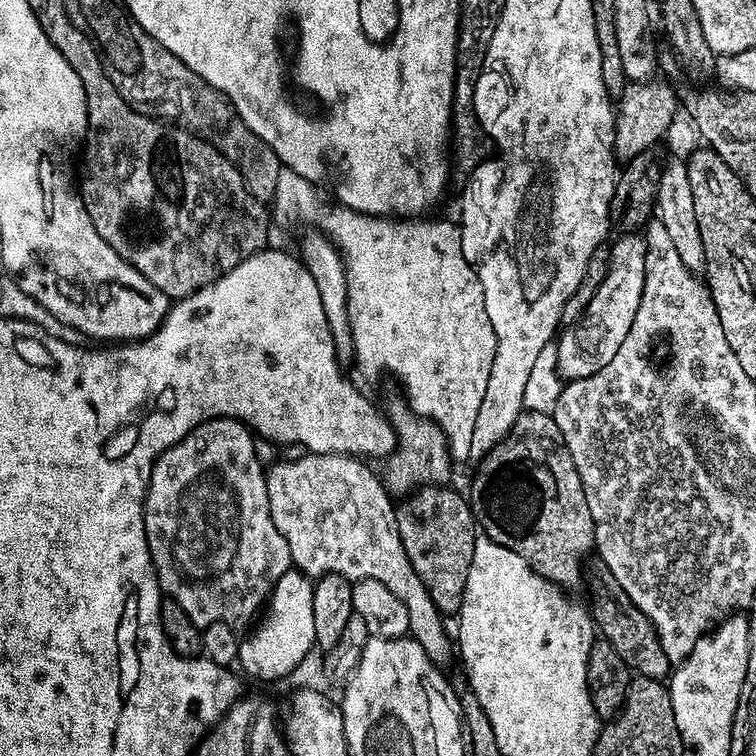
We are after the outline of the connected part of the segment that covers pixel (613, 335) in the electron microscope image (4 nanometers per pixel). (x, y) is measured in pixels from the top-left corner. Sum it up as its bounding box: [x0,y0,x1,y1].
[557,233,648,381]

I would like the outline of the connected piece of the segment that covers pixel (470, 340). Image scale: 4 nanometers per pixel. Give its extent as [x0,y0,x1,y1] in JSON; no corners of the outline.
[274,170,496,461]

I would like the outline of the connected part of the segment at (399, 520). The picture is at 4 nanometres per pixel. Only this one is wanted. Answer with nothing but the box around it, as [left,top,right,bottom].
[395,486,478,614]

